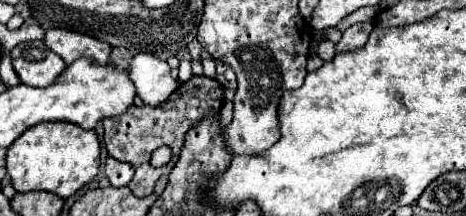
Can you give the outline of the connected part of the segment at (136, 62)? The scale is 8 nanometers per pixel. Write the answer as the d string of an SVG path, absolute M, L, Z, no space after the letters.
M150 53L134 55L130 61L130 79L134 81L140 99L150 107L166 103L180 85L178 79L172 79L168 63Z

